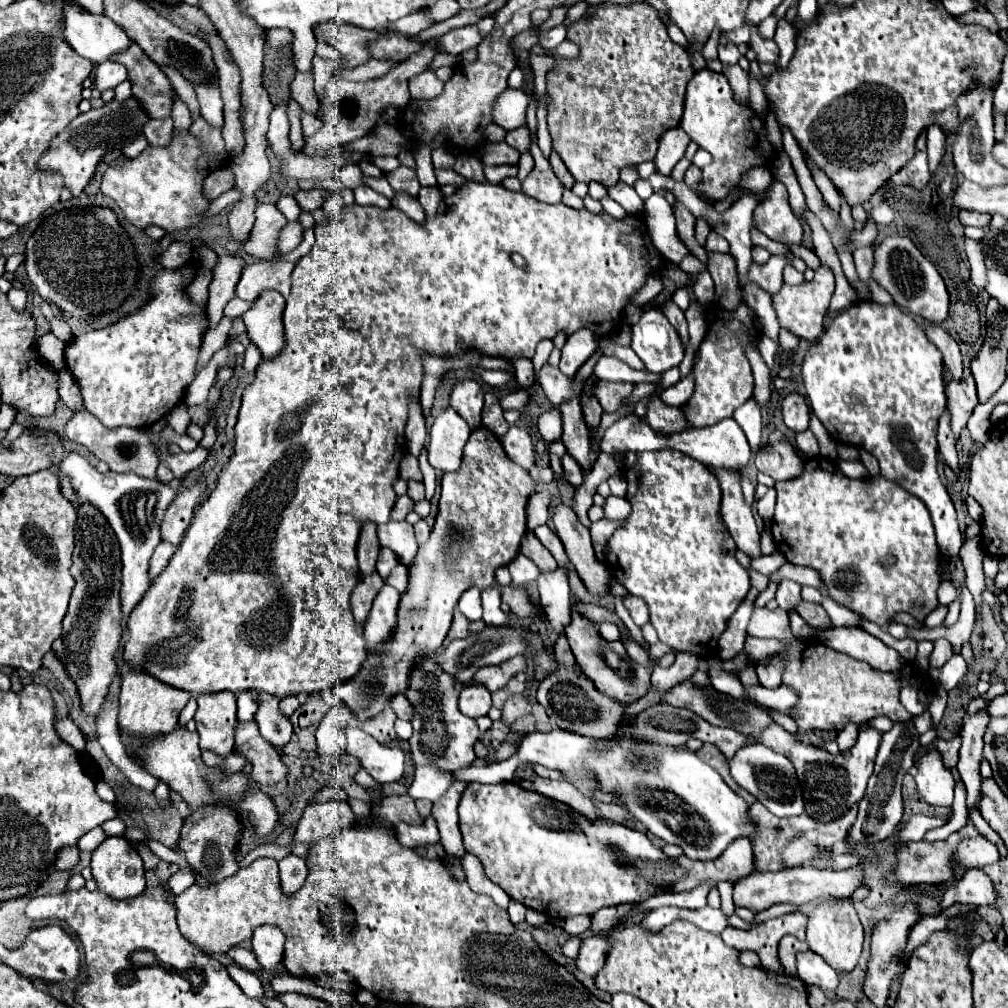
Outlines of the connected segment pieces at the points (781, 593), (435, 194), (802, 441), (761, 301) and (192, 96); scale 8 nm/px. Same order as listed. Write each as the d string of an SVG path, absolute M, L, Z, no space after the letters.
M781 580L779 588L777 588L777 604L779 608L795 608L795 604L801 600L801 586L797 582L791 582L791 580Z
M421 188L421 206L427 218L433 218L437 214L441 200L443 200L443 194L439 188Z
M811 430L799 432L797 434L797 446L811 458L811 456L819 456L819 442L815 438L815 434Z
M747 284L743 288L743 300L757 312L761 324L765 324L761 328L761 332L771 338L773 342L779 342L779 324L777 324L777 316L775 316L775 310L771 306L771 296L761 290L757 284Z
M161 66L161 70L167 74L167 78L171 80L171 84L177 88L175 92L177 92L179 98L187 104L187 108L189 108L189 112L191 112L191 118L195 120L197 114L199 114L199 102L197 102L195 88L193 88L177 70L173 70L173 68L169 68L169 66Z

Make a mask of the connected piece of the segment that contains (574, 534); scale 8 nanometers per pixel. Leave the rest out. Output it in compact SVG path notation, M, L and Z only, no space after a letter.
M565 504L555 508L553 524L555 524L557 536L561 538L565 546L569 562L575 566L585 586L593 594L605 594L607 580L609 580L609 568L603 562L597 562L593 546L591 546L591 538L589 538L589 528L585 528L577 520L573 510Z

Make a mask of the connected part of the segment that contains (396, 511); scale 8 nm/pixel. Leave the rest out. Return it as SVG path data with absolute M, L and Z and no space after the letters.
M405 494L405 496L401 496L399 500L397 500L397 504L395 504L395 508L393 508L393 520L403 520L411 510L415 508L415 502Z

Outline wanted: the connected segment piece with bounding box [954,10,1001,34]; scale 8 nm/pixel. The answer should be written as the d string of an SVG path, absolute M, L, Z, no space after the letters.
M972 10L960 16L954 16L955 20L962 24L980 24L989 28L995 34L1001 34L1001 26L997 24L994 16L988 11Z

